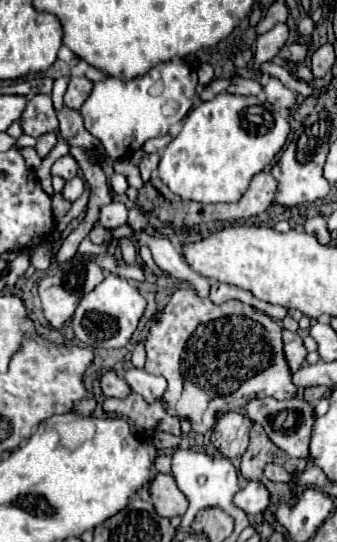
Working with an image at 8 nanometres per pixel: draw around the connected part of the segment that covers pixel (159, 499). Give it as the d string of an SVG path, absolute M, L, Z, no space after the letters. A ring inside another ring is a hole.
M171 473L169 475L157 475L151 481L149 493L151 493L153 505L161 517L171 519L175 515L183 515L185 509L189 507L187 497L177 489L177 483L173 481Z

